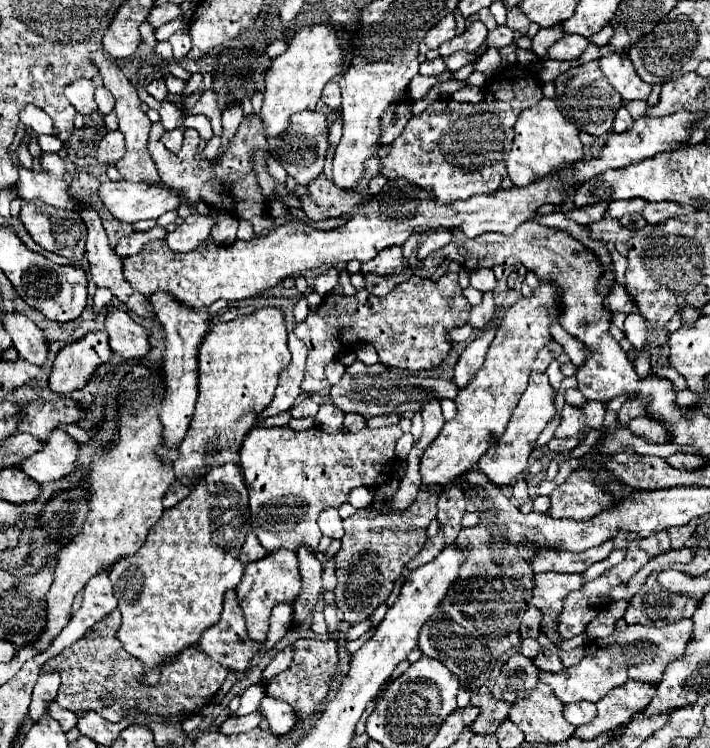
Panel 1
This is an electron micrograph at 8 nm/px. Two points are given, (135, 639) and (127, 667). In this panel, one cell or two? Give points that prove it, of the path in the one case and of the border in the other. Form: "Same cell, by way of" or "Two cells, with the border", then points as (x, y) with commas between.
Two cells, with the border (119, 629), (117, 632), (119, 642), (121, 642), (123, 648), (133, 658), (136, 658), (143, 665), (141, 682)

